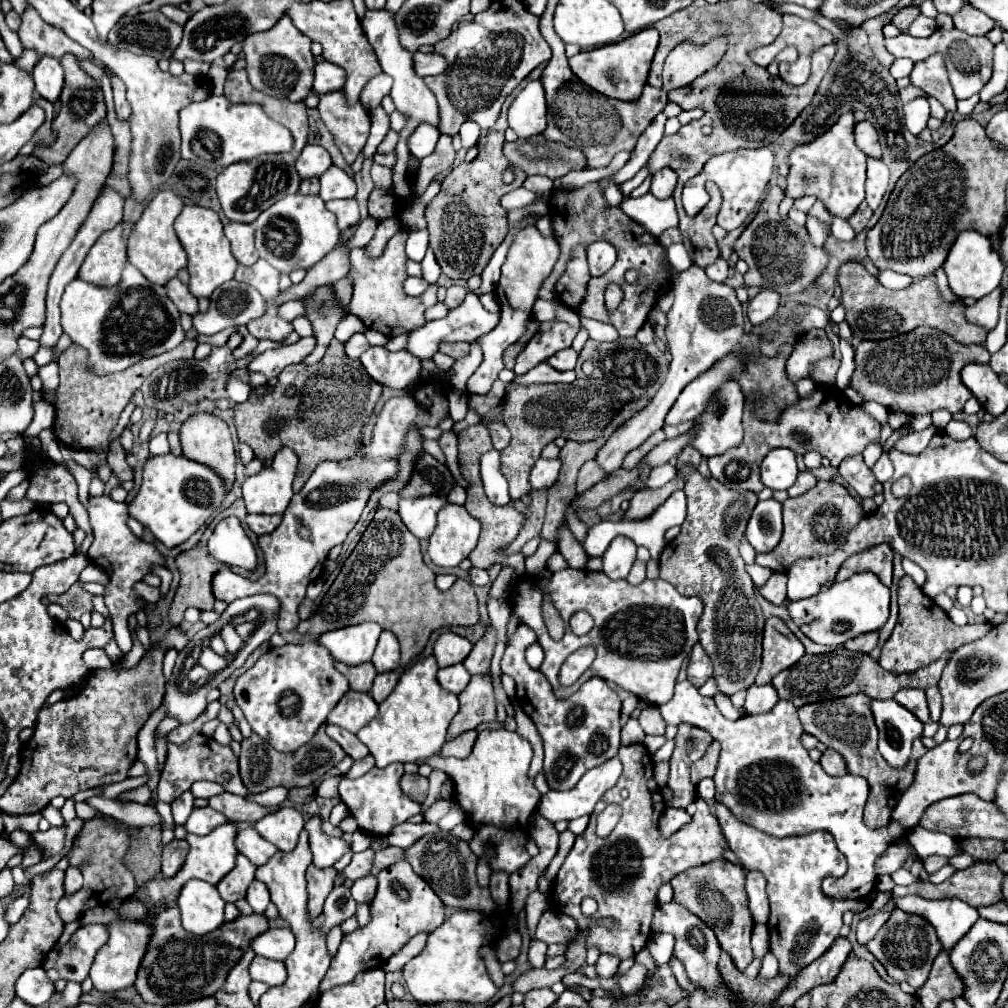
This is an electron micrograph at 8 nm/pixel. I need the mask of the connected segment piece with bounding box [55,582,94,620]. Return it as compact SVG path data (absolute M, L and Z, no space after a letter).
M75 582L65 594L55 596L55 602L57 602L59 606L63 606L63 610L67 610L69 618L73 618L73 620L79 620L81 614L94 610L92 595L81 588L77 582Z

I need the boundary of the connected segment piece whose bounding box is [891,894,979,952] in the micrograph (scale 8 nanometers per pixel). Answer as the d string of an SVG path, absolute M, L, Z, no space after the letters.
M891 894L891 900L895 908L909 914L923 916L935 928L945 952L951 952L951 948L959 942L959 938L963 938L979 918L979 912L975 908L971 908L967 902L957 898L927 900L921 896L901 898Z

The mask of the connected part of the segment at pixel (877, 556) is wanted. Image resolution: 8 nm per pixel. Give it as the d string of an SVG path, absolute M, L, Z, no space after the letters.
M879 544L847 558L837 572L835 582L843 582L857 572L873 572L885 586L891 586L891 570L893 570L893 550L889 544Z

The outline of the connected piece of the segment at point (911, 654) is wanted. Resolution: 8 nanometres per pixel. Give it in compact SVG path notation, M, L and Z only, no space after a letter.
M903 576L899 582L899 620L893 628L893 634L881 648L881 658L879 664L895 674L905 674L905 672L915 672L943 656L943 652L949 652L953 648L959 648L959 644L969 644L985 636L993 626L987 622L979 624L967 624L967 626L957 626L949 620L949 616L931 600L927 598L921 588L913 582L911 576Z

